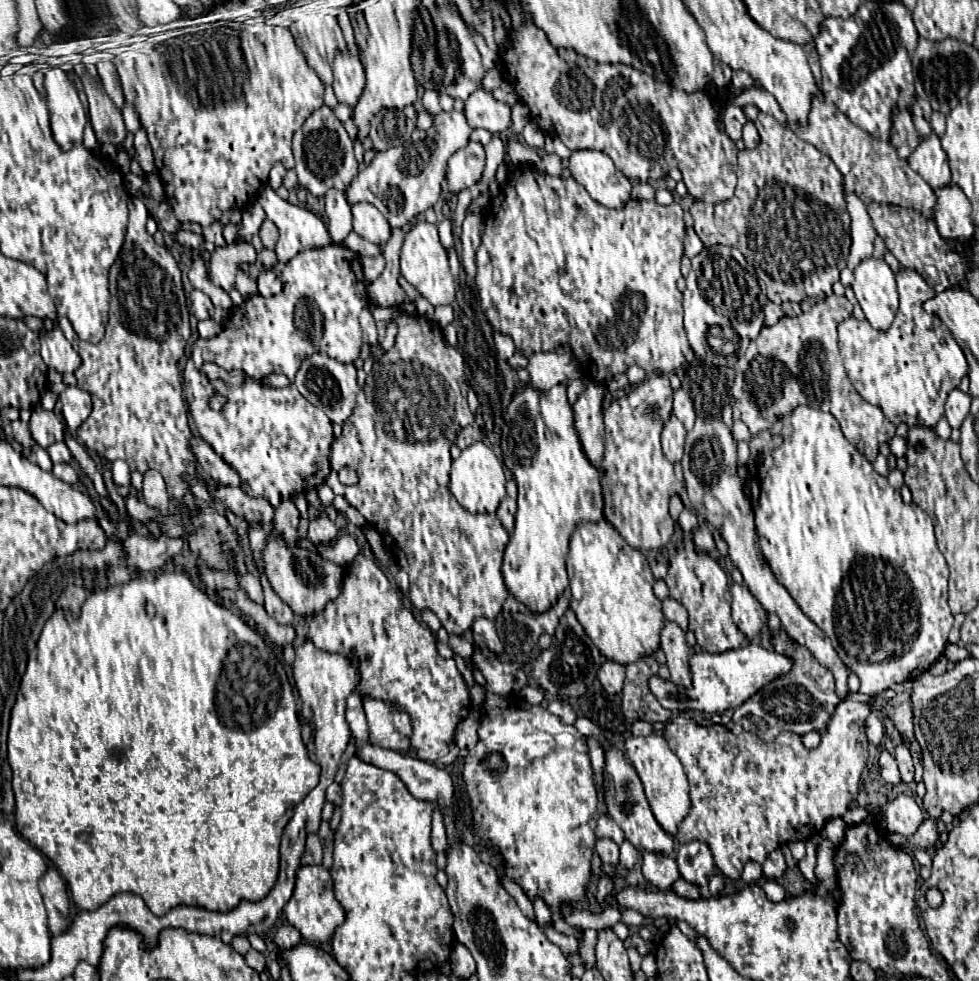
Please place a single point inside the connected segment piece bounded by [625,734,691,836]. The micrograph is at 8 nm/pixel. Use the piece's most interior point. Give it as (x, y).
(666, 786)

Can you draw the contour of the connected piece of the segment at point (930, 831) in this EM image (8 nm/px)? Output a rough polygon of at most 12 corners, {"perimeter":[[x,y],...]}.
{"perimeter":[[931,818],[911,836],[915,848],[935,846],[939,832]]}

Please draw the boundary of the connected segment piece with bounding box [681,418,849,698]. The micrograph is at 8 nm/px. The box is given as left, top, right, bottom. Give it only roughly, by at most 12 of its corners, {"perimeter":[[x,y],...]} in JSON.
{"perimeter":[[697,418],[683,472],[689,500],[729,546],[751,594],[831,670],[847,666],[761,556],[729,428]]}

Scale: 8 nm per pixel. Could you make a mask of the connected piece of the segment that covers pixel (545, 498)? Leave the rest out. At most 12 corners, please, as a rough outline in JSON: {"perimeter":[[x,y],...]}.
{"perimeter":[[563,384],[519,388],[503,460],[519,486],[503,554],[533,614],[569,586],[579,520],[603,518]]}

